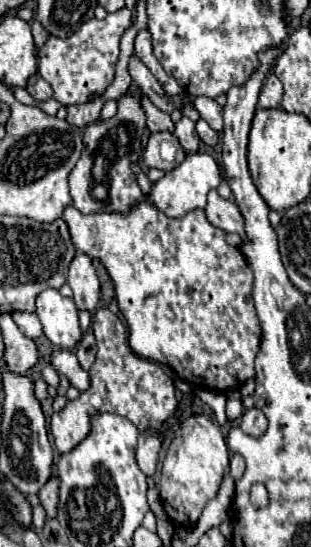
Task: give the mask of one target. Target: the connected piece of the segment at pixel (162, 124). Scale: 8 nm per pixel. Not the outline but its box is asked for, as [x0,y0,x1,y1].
[141,98,173,132]

